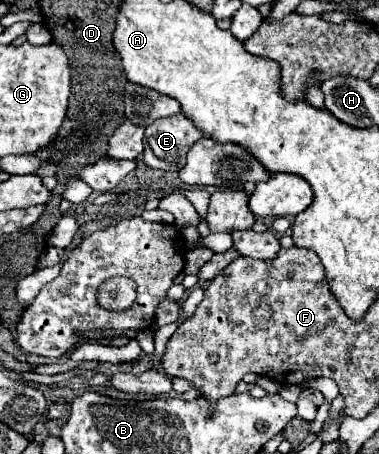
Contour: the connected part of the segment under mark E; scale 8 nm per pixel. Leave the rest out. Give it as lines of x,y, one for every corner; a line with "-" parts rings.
183,112
159,118
145,128
143,162
149,168
181,170
187,150
199,138
203,138
203,132

